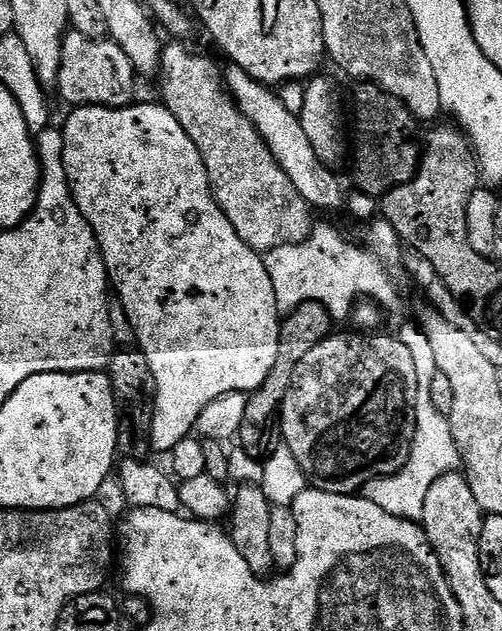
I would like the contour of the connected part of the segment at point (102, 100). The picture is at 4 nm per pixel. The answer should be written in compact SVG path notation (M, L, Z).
M76 32L66 33L61 48L61 71L55 83L56 89L61 89L66 107L134 105L137 81L137 69L118 42L88 38Z

